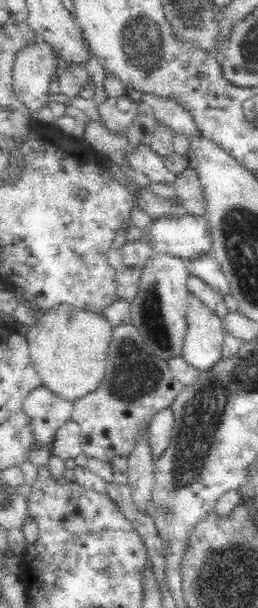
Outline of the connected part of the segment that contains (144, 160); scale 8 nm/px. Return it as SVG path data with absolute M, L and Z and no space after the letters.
M138 144L130 155L127 153L127 160L129 165L135 171L142 172L151 181L151 184L174 185L179 180L177 175L169 172L164 166L164 160L160 160L146 145Z

